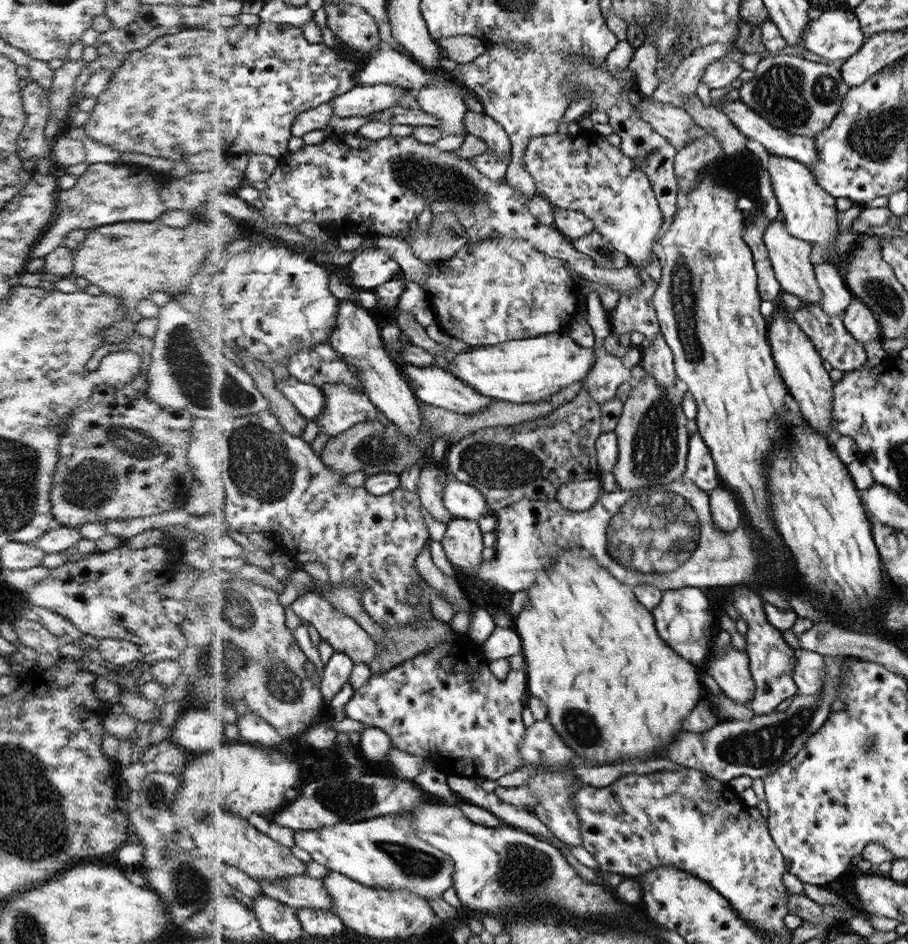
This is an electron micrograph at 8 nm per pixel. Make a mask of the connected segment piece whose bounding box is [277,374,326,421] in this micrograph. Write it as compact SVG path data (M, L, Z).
M292 374L277 386L287 394L288 398L300 409L300 414L309 421L315 421L324 413L326 395L322 387L301 381Z

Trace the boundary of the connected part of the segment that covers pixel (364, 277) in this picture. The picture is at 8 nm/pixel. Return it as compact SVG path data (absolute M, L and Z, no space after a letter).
M368 248L350 262L358 289L375 290L400 275L402 265L390 253L384 248Z

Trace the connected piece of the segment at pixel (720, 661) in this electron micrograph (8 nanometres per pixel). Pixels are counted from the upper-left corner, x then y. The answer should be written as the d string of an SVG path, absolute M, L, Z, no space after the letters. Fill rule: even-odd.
M712 645L712 658L708 659L709 674L716 680L726 698L748 706L756 692L748 653L736 649L734 645L728 645L722 650L718 656L716 646Z

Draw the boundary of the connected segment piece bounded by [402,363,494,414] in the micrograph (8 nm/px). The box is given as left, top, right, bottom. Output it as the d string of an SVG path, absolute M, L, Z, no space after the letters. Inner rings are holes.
M407 363L402 372L421 402L430 403L460 414L486 409L494 399L478 394L458 376L436 365Z

